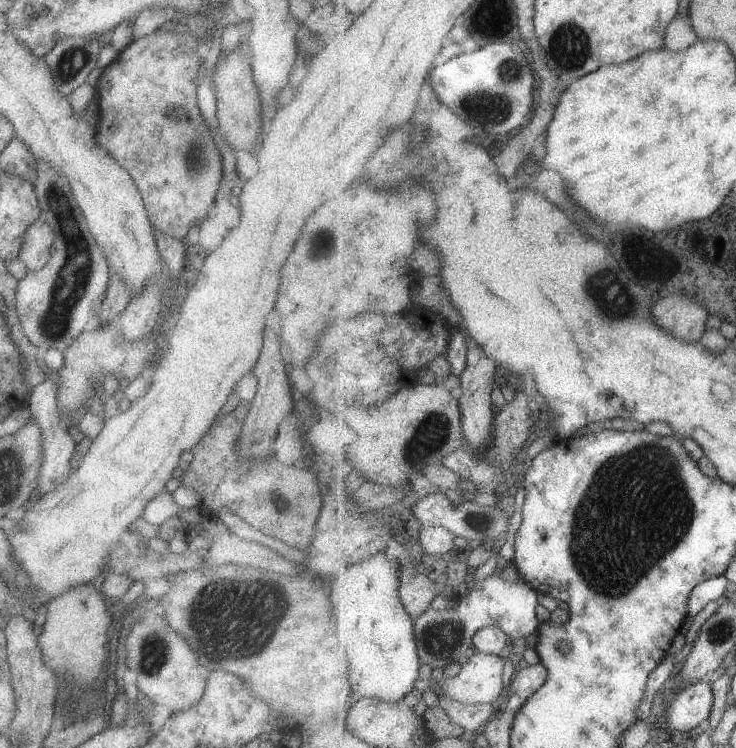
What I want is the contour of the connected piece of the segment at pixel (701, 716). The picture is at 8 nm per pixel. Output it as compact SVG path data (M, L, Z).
M707 679L686 687L684 690L668 695L672 700L670 712L667 714L667 726L675 732L694 730L704 720L709 720L715 706L714 684Z

